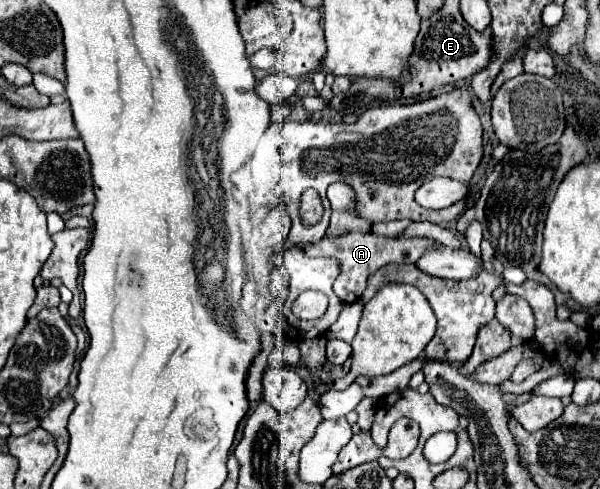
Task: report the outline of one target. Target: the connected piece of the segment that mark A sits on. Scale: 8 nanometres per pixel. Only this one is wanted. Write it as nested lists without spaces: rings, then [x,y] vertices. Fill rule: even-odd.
[[[349,233],[349,235],[339,235],[339,237],[325,235],[321,241],[305,245],[303,251],[309,257],[329,255],[329,257],[339,259],[341,273],[335,279],[333,291],[343,303],[355,303],[357,299],[361,299],[361,295],[365,291],[369,275],[373,275],[377,269],[381,269],[383,265],[389,265],[389,263],[415,263],[429,243],[435,243],[435,241],[433,239],[419,239],[419,237],[391,239],[391,237],[383,237],[383,235],[375,235],[375,233]]]

